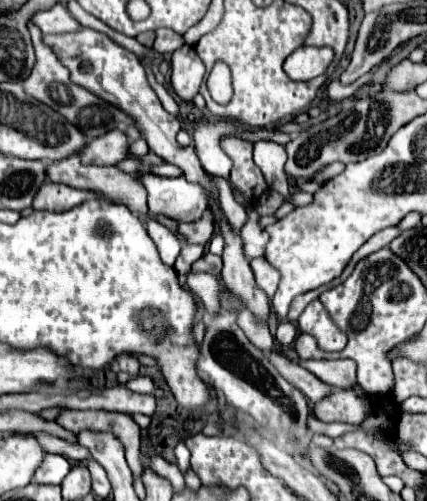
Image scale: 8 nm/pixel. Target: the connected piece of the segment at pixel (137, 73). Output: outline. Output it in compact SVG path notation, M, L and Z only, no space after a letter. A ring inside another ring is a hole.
M82 26L82 30L76 30L76 34L44 36L44 42L54 48L54 54L58 56L58 60L70 70L70 78L74 84L90 90L92 94L96 94L104 102L110 102L112 106L116 106L118 110L122 110L124 114L128 114L132 118L134 126L140 128L140 134L148 142L152 152L162 156L166 162L182 168L186 180L198 182L198 184L206 186L210 192L214 190L214 184L212 184L210 176L204 172L204 168L200 166L200 160L194 154L194 150L182 150L182 146L178 148L176 134L180 130L180 122L176 116L168 114L162 108L156 92L152 90L152 86L146 78L144 66L140 64L140 60L134 52L118 46L106 34L86 28L86 26Z

